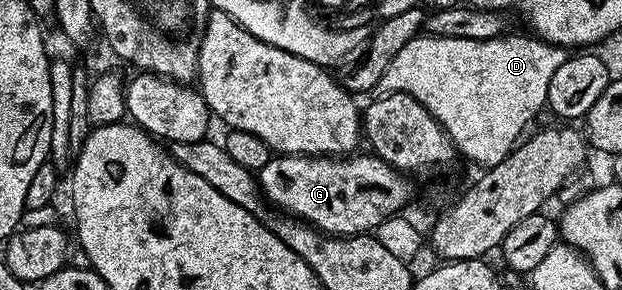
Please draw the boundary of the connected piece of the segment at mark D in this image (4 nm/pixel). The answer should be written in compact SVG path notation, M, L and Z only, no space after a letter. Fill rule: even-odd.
M425 33L419 34L418 38L408 41L408 45L404 45L404 49L400 49L400 53L396 53L396 57L392 57L392 62L389 63L388 69L384 69L384 77L380 77L377 90L392 95L404 93L405 95L412 96L416 101L420 101L420 105L424 105L424 109L428 109L428 113L432 113L432 117L436 117L439 125L446 130L448 137L454 142L455 152L461 158L463 155L464 158L471 159L474 163L479 163L479 168L482 169L489 169L500 165L500 161L504 161L504 157L508 157L519 140L523 138L522 130L541 111L544 111L546 98L548 97L548 85L552 81L553 75L556 74L556 69L560 69L560 65L564 65L564 61L568 57L567 48L557 47L555 43L545 43L543 39L531 37L529 34L526 34L527 36L508 35L488 40L470 40L461 39L460 37L436 37L435 35Z

